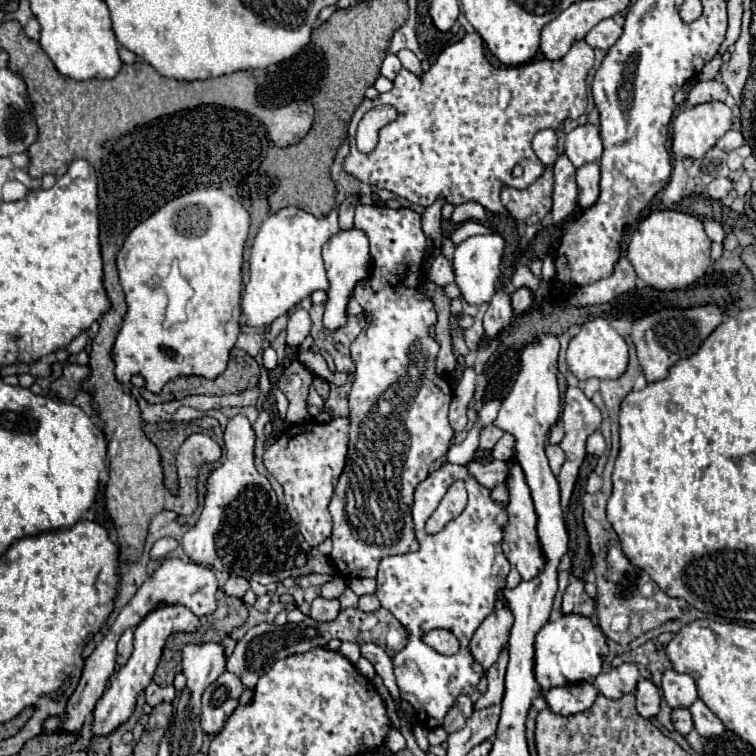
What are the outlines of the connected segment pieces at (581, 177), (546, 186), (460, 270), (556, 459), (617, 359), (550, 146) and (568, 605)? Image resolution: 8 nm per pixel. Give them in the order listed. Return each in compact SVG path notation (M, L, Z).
M591 162L576 171L577 188L579 188L579 210L587 210L599 198L599 164Z
M545 168L543 176L525 190L503 188L501 200L509 214L523 224L535 224L545 218L551 210L551 192L553 192L553 170Z
M483 234L483 236L471 236L465 242L461 242L455 248L453 256L453 274L455 274L455 284L461 290L461 296L467 304L479 306L491 300L495 294L495 282L499 278L499 264L503 256L503 238L497 234Z
M549 444L545 452L547 452L549 466L551 466L553 474L557 476L557 474L559 474L559 470L561 470L561 466L563 466L563 462L565 462L565 452L561 450L561 446L559 446L559 444Z
M595 318L585 322L567 346L567 366L573 372L573 376L579 380L589 380L593 376L601 380L619 378L627 368L627 360L629 360L629 352L625 340L609 326L605 318Z
M541 130L533 138L533 150L545 166L553 166L557 152L557 134L553 130Z
M575 580L567 586L561 602L561 614L583 614L587 618L595 614L595 602L583 590L583 580Z

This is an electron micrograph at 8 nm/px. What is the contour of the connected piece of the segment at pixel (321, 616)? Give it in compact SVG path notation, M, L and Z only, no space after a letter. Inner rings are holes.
M317 596L311 604L311 618L319 622L333 622L339 614L339 602L337 600L325 600Z

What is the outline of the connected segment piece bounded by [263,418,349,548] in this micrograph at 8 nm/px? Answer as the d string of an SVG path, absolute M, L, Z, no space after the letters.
M333 418L327 424L311 422L305 424L303 430L287 430L265 450L265 468L283 486L287 512L297 522L311 548L317 548L331 536L331 514L327 510L331 498L327 498L327 494L335 494L335 484L339 480L339 474L343 472L347 458L347 442L349 420Z

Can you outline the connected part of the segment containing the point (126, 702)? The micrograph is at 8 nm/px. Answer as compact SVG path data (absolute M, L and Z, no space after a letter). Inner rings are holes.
M161 602L153 612L149 612L141 624L135 628L135 648L133 648L133 654L131 658L127 660L127 664L115 674L115 680L111 680L109 688L105 690L105 694L99 698L99 702L95 704L95 734L109 734L113 732L121 722L125 722L133 710L135 710L135 700L137 700L137 694L143 692L149 682L153 680L153 674L155 674L155 668L157 668L157 662L161 658L161 650L165 646L165 640L169 634L173 632L195 632L199 628L199 618L185 606L181 604L167 604L167 602Z

